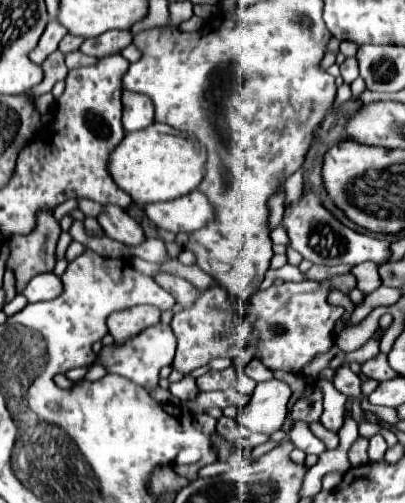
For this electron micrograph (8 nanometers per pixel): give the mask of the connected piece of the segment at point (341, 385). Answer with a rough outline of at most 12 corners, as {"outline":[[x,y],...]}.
{"outline":[[347,363],[333,377],[333,385],[347,397],[361,395],[361,379]]}

